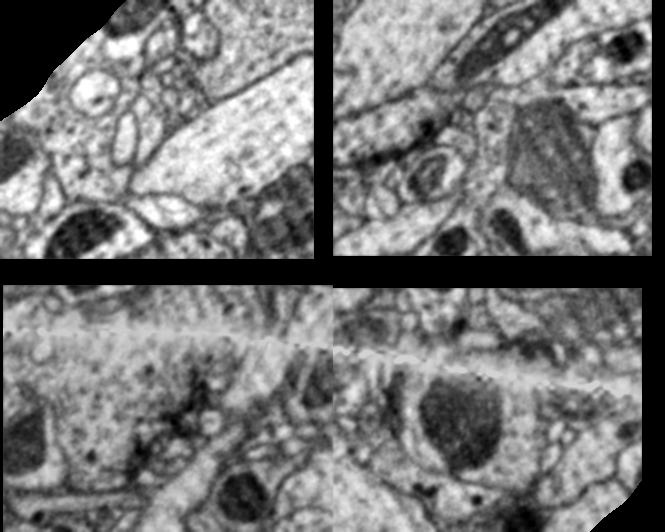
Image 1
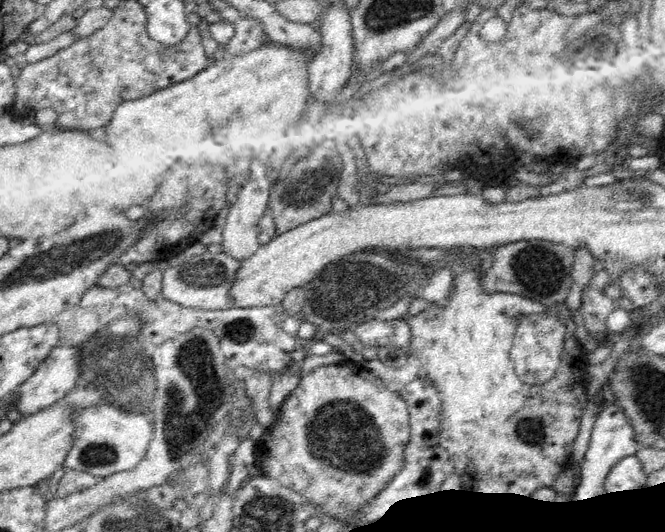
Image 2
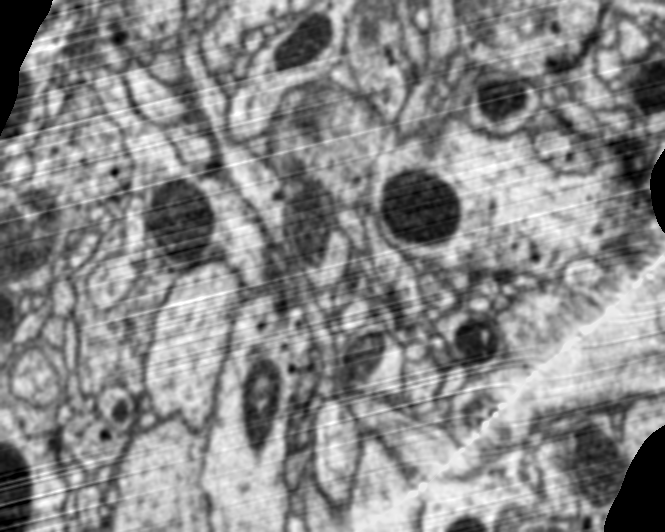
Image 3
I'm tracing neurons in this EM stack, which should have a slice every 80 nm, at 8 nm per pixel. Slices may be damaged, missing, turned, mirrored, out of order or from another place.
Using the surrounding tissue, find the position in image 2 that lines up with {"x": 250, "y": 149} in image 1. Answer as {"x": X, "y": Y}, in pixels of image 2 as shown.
{"x": 230, "y": 119}

